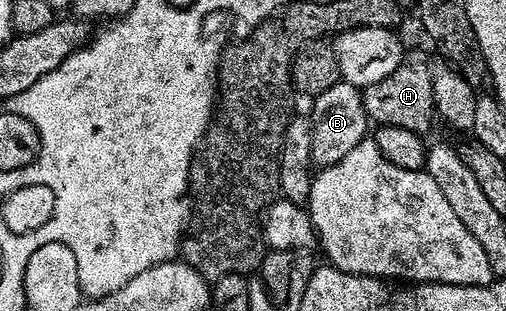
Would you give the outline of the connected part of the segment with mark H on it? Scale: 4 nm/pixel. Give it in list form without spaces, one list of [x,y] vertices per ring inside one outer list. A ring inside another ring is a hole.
[[[413,49],[402,56],[399,67],[387,75],[387,79],[379,79],[379,83],[364,86],[361,102],[365,113],[374,126],[390,125],[403,127],[412,133],[428,134],[432,119],[435,119],[432,62],[421,49]]]

